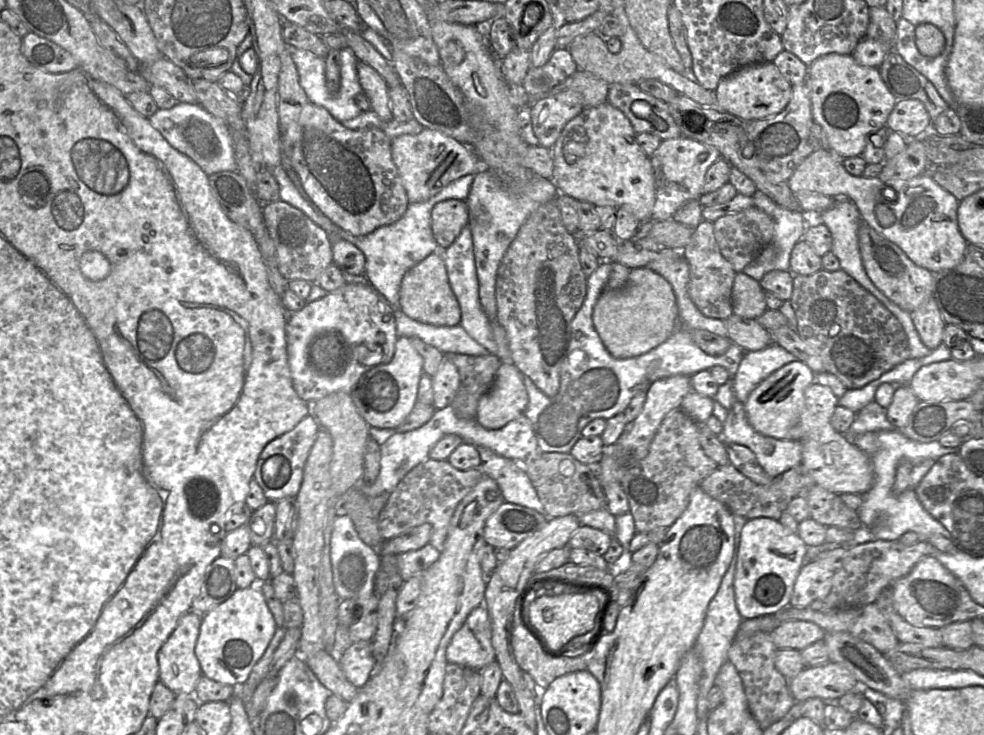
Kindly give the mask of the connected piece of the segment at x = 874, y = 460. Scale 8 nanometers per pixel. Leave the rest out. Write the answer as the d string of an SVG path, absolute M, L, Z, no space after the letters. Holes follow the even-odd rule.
M899 430L867 432L859 435L847 433L844 436L847 441L869 456L874 474L873 485L867 492L860 494L862 503L856 510L862 526L854 532L853 539L848 542L841 544L825 542L819 546L808 547L806 561L813 561L820 553L828 550L848 549L874 540L898 540L909 531L920 535L923 541L927 541L933 535L951 538L949 531L924 509L914 489L940 457L958 452L958 449L942 447L939 442L917 442L905 437ZM901 461L906 461L913 466L909 489L901 494L894 494L893 484ZM879 515L886 515L886 525L875 526L875 520Z

